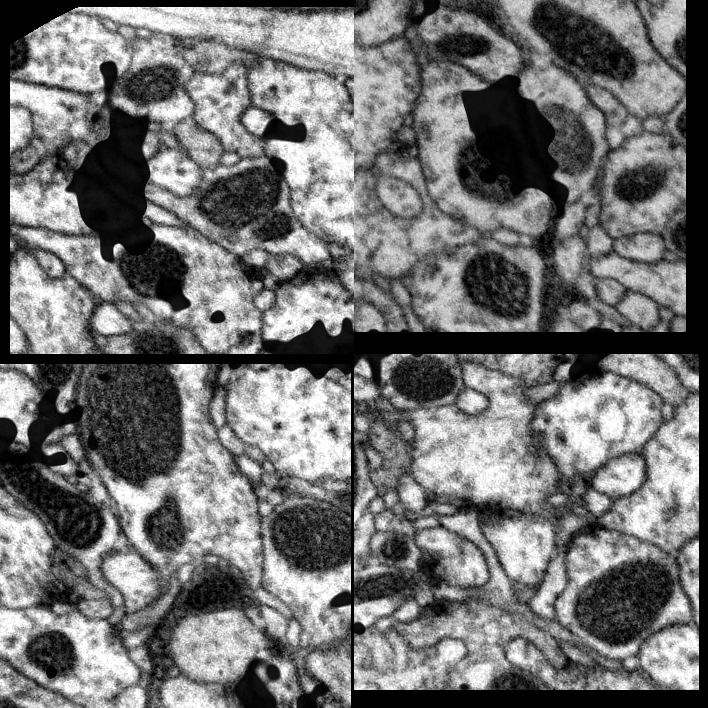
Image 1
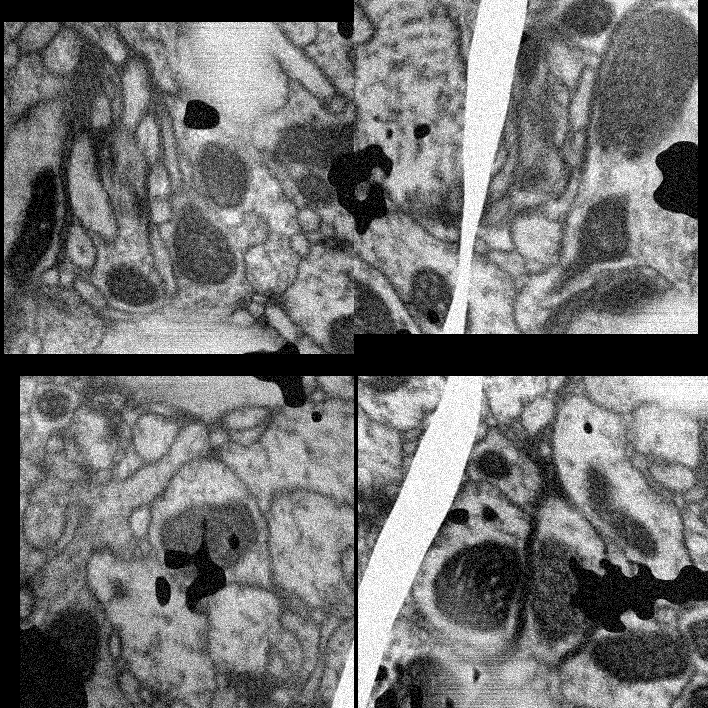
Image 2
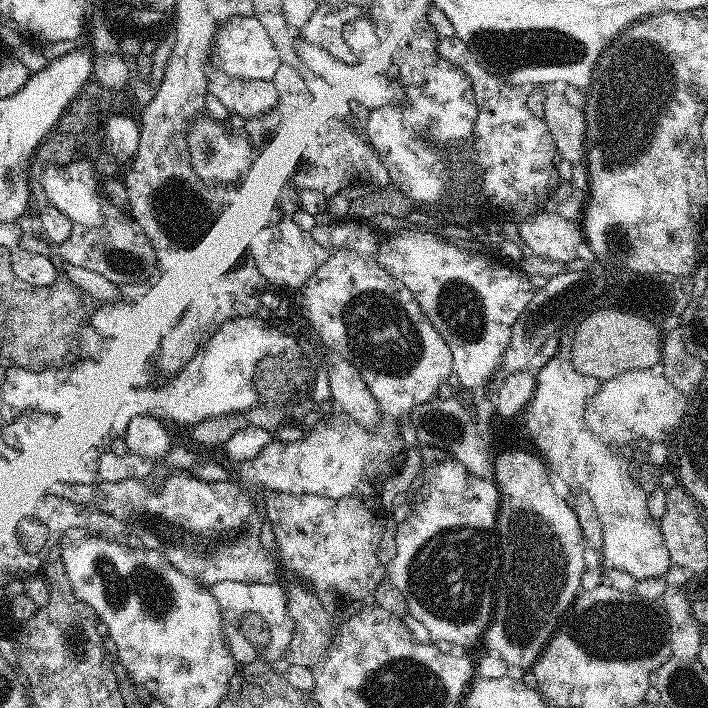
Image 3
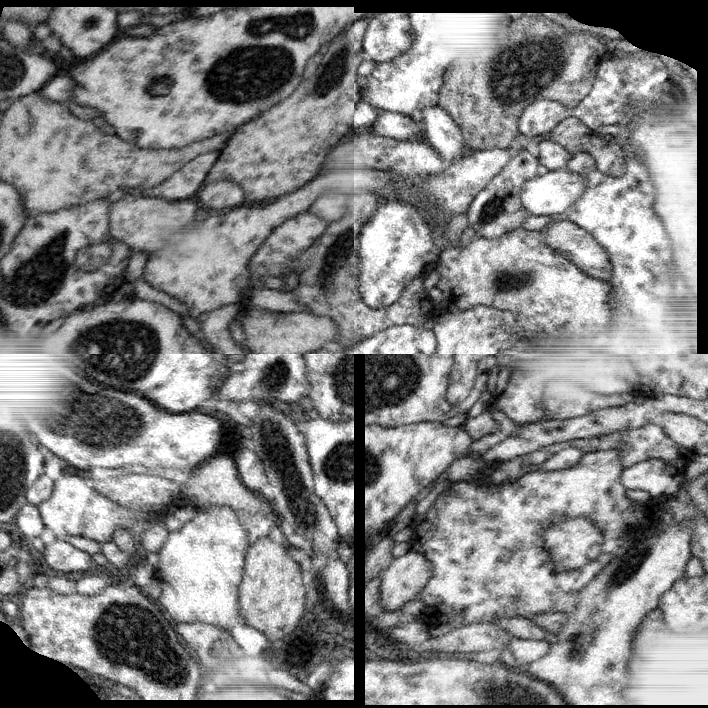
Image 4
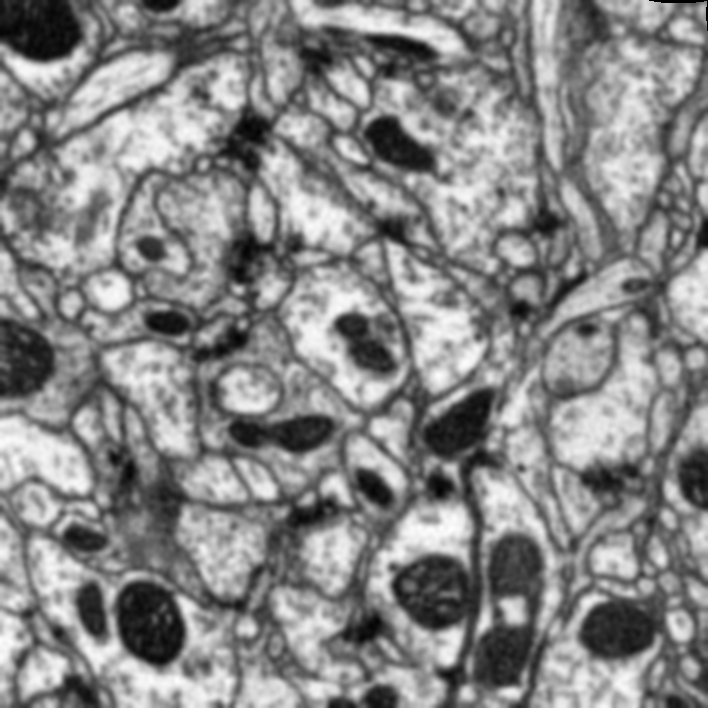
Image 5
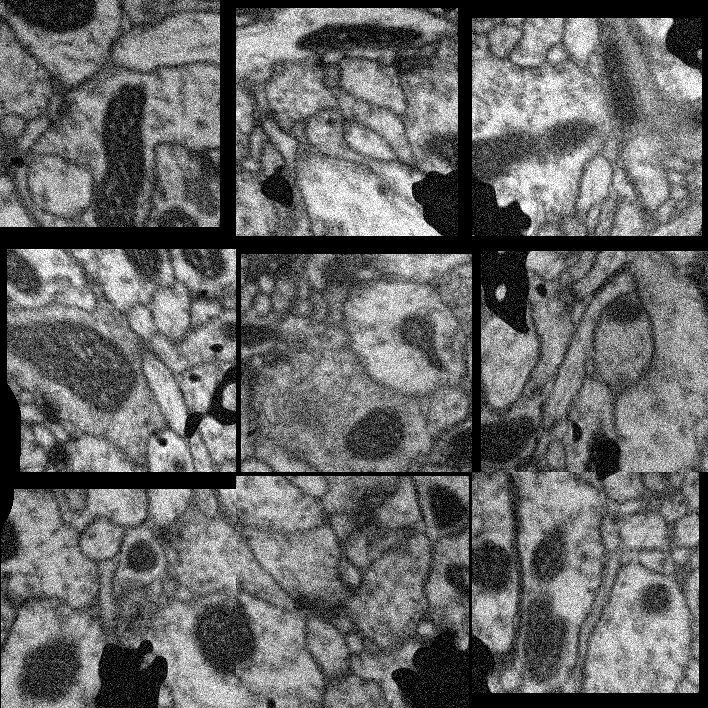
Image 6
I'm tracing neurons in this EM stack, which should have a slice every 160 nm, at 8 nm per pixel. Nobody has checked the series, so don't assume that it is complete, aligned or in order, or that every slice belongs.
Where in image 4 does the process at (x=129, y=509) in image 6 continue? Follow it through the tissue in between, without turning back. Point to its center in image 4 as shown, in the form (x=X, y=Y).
(x=406, y=86)

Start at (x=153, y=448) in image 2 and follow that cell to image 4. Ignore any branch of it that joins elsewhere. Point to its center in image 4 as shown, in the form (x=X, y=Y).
(x=397, y=128)

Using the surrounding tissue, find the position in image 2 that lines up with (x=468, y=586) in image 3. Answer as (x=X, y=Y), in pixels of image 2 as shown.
(x=487, y=597)

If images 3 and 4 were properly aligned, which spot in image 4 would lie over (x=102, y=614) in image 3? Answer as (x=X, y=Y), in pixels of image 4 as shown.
(x=253, y=14)

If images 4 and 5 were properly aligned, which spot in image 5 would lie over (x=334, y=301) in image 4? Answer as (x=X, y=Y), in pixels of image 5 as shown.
(x=303, y=421)

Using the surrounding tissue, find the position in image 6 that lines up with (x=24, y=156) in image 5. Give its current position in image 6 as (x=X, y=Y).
(x=45, y=128)

